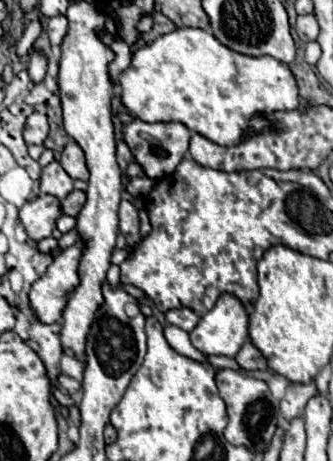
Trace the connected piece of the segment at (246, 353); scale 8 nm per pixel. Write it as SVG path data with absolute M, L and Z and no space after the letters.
M245 342L243 348L239 350L239 354L235 356L237 364L241 366L241 370L245 372L253 372L253 370L267 370L267 362L265 358L259 354L259 350L255 350L255 346L251 342Z

